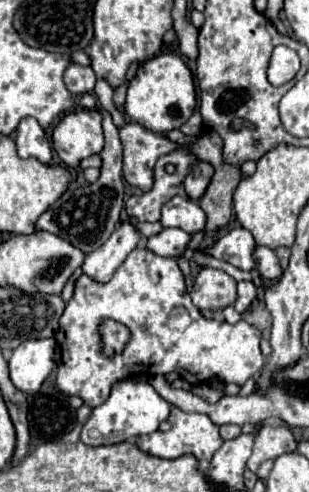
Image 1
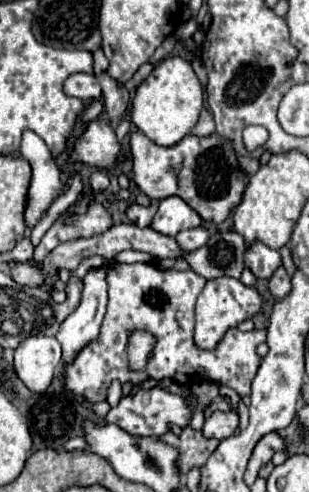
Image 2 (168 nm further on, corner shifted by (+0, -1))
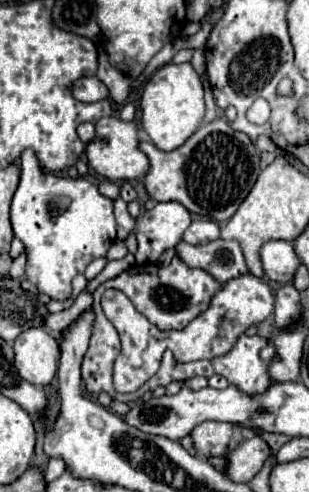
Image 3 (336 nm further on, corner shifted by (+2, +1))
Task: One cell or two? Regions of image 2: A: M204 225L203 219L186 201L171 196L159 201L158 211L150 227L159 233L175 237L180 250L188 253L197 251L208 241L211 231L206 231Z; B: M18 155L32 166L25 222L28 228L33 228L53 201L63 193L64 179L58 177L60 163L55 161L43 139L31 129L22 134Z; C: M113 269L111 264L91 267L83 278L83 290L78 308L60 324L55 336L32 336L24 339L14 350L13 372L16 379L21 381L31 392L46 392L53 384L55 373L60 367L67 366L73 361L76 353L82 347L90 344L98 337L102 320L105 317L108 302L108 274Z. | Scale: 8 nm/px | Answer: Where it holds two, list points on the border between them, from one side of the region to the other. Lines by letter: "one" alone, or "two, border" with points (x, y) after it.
A: two, border (203, 226), (180, 230), (175, 236)
B: one
C: two, border (55, 336), (61, 348), (60, 363), (62, 366)

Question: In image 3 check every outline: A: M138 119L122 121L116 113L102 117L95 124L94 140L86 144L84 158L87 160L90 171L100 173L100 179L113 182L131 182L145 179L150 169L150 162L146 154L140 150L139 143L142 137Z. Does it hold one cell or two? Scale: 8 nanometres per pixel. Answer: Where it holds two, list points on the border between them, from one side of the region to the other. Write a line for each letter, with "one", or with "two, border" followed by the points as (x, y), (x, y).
A: one

